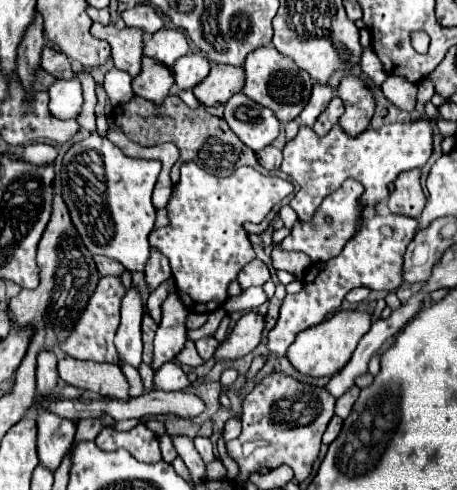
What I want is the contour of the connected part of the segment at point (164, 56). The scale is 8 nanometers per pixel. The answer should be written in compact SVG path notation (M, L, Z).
M160 29L144 41L144 55L152 57L168 67L174 65L176 59L190 53L188 41L180 29Z

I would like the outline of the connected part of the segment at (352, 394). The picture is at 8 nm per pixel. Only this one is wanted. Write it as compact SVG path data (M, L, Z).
M354 385L354 387L350 387L350 389L336 401L336 415L338 415L338 417L346 419L346 417L350 415L350 409L352 409L354 401L358 399L358 393L360 393L360 389Z

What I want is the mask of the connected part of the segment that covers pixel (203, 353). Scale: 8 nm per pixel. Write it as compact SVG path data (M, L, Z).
M214 337L202 338L195 342L195 347L204 361L213 357L218 345L219 342Z

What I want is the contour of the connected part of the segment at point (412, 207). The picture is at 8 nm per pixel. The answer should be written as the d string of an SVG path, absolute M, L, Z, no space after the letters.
M410 169L406 173L400 173L394 181L394 191L390 193L388 199L390 213L418 219L424 205L426 205L426 197L420 187L420 169Z

